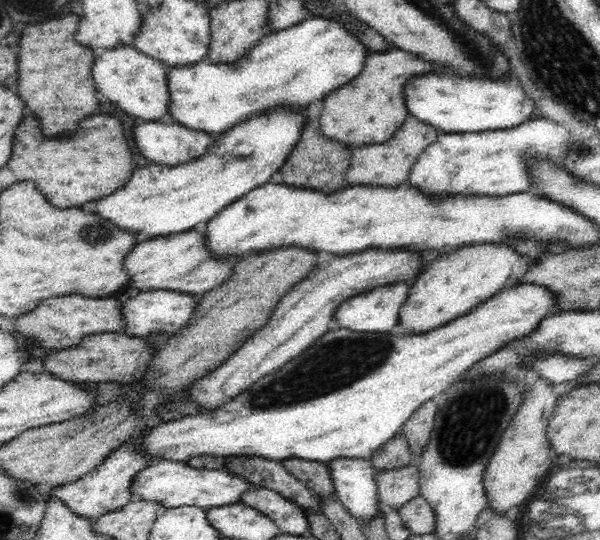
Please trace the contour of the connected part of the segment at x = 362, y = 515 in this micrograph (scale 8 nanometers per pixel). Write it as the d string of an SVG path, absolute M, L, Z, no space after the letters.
M339 458L329 461L335 483L336 499L359 521L371 521L383 514L377 495L375 469L372 462L364 459Z

